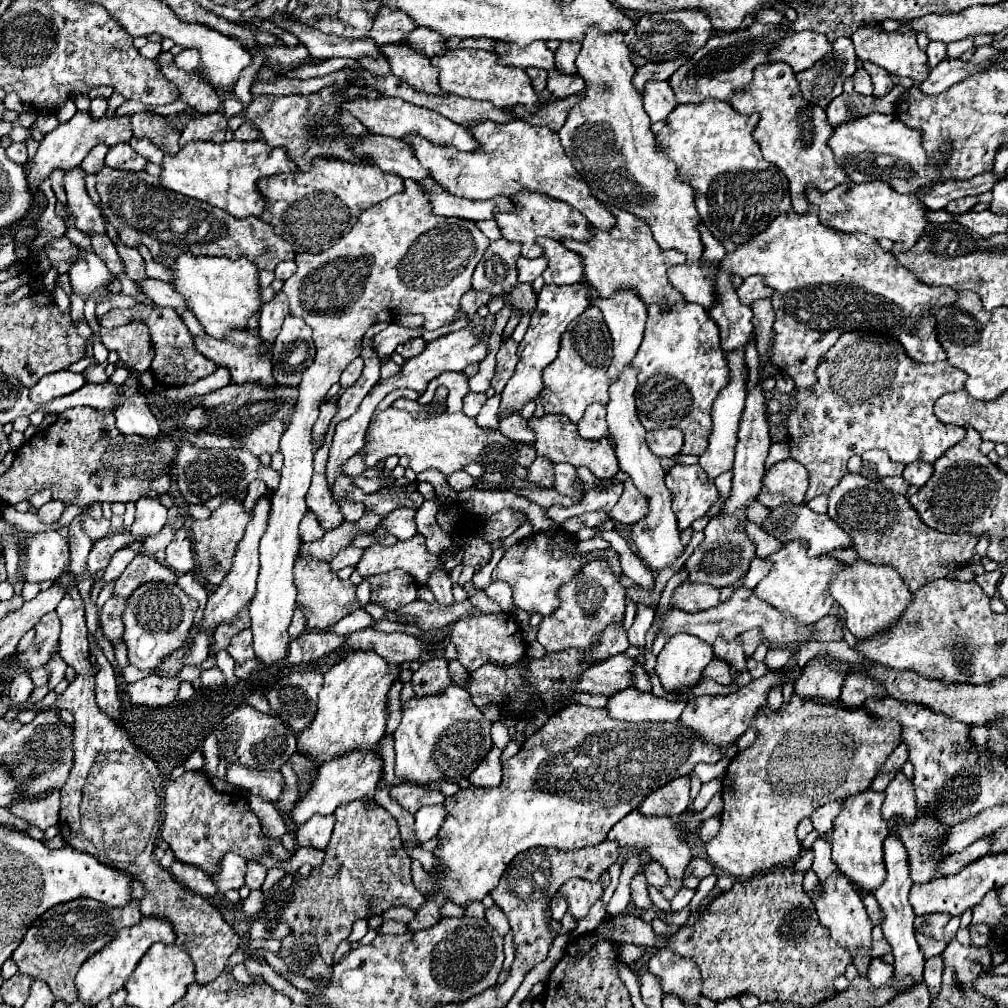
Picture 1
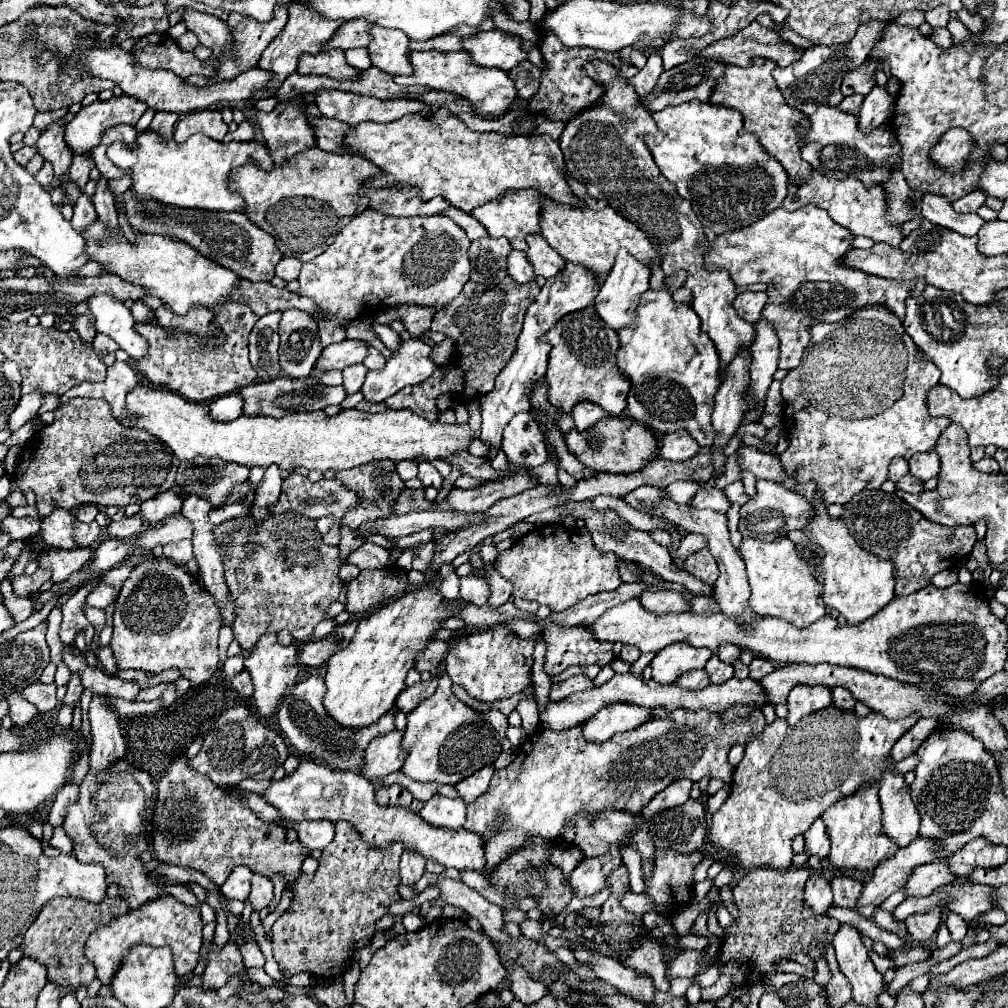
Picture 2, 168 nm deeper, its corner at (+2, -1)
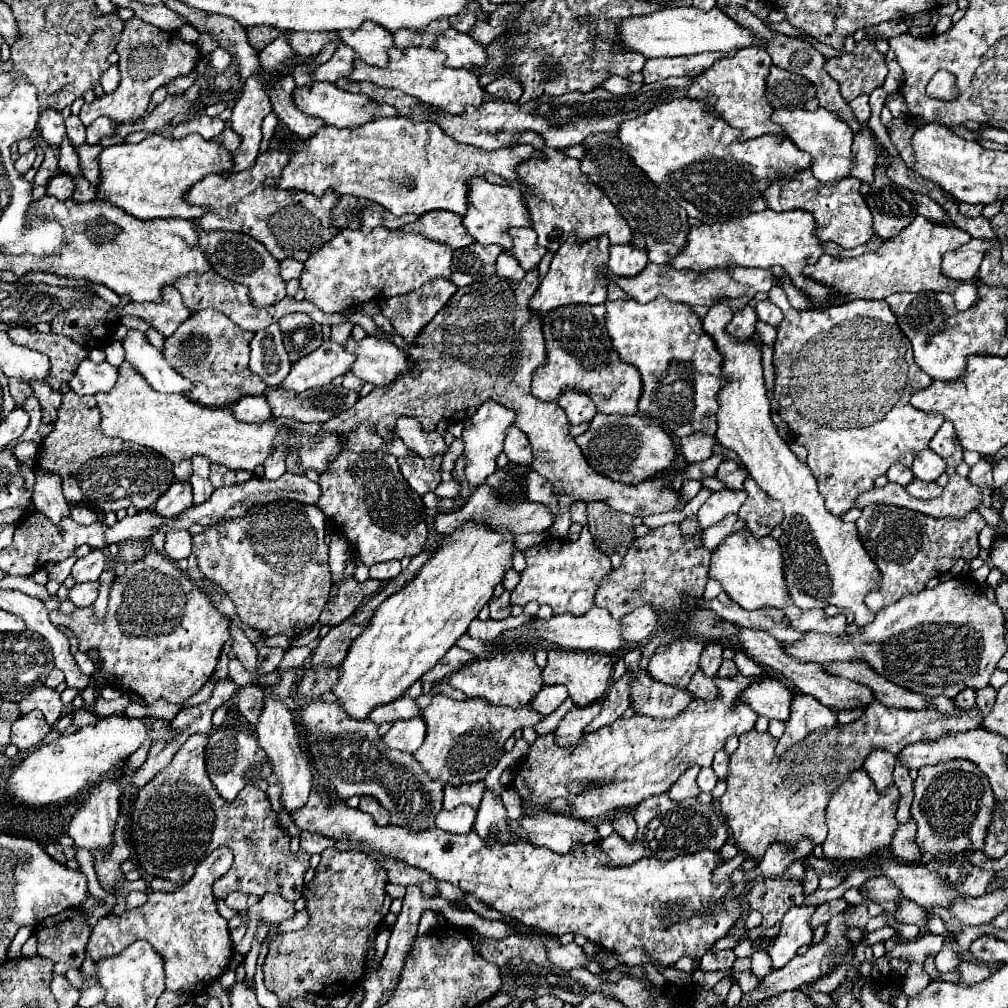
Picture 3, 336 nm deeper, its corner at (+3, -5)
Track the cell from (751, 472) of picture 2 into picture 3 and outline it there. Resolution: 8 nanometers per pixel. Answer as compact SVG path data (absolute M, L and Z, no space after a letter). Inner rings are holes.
M724 460L720 464L720 468L716 470L716 478L722 480L726 484L726 488L730 488L730 490L742 490L742 484L748 478L748 472L746 472L746 468L740 468L738 462Z

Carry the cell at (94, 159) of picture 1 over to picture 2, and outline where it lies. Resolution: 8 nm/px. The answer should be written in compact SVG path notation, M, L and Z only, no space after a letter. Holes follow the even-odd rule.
M81 154L73 156L73 162L71 162L69 174L67 174L69 182L73 182L79 190L83 190L85 184L87 184L87 180L89 180L89 170L93 166L95 166L95 162L93 162L91 156L81 156Z

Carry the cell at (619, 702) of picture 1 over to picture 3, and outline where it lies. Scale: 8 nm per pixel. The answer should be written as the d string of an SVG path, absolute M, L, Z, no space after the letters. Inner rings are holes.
M594 700L592 704L582 706L582 708L574 706L558 724L556 742L564 748L578 746L584 736L584 728L600 714L600 710L602 710L602 700Z

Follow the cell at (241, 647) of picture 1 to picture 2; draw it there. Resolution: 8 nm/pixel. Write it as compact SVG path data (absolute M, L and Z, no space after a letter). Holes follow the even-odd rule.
M233 656L233 658L227 658L227 662L225 662L225 666L223 666L223 672L225 672L225 676L229 676L229 678L233 678L233 676L237 676L245 666L243 666L243 658L241 656Z

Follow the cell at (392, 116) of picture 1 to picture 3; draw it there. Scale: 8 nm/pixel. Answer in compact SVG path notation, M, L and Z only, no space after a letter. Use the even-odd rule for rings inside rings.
M314 82L310 86L296 88L294 102L298 104L298 108L304 114L316 116L316 118L320 118L326 124L332 124L336 128L358 128L358 126L364 126L366 122L376 120L376 114L378 114L378 108L380 108L378 100L372 100L366 94L354 94L354 92L340 90L332 82Z

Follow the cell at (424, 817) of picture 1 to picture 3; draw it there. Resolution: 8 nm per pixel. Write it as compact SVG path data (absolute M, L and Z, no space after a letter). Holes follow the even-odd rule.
M458 806L454 810L442 808L436 814L436 826L446 832L452 832L452 834L466 834L472 830L474 818L476 818L476 810L468 808L468 806Z

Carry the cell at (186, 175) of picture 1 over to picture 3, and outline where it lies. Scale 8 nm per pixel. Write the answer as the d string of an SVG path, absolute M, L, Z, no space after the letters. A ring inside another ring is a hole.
M152 134L138 144L108 146L98 156L102 184L98 198L110 200L134 218L202 218L208 210L188 204L186 194L196 182L212 172L232 172L234 158L224 146L214 140L204 140L200 134L188 134L182 140Z

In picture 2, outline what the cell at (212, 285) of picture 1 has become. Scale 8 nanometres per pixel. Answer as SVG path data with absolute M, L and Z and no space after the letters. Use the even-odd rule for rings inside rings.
M99 220L93 222L89 230L85 228L81 236L85 238L85 252L89 252L89 260L99 262L107 274L115 274L129 284L145 288L147 294L157 296L163 300L163 304L171 306L175 314L187 314L187 310L195 304L203 304L207 308L213 304L225 304L225 296L239 282L239 276L235 276L231 270L221 268L219 264L201 256L189 244L171 236L137 232L135 244L131 244L123 236L121 228L111 230Z

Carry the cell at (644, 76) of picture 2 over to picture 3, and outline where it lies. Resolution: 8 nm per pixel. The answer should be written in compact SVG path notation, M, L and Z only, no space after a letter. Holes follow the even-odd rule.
M610 76L604 84L602 84L602 88L606 88L608 92L612 92L614 96L622 96L622 94L626 94L626 88L630 86L630 82L626 80L626 78L622 78L622 76Z

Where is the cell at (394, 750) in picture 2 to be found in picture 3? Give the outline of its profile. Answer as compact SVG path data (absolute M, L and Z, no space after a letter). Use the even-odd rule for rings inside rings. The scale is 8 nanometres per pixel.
M414 716L410 720L398 720L392 724L392 728L382 736L382 744L392 750L414 754L426 736L426 726L422 722L422 716Z

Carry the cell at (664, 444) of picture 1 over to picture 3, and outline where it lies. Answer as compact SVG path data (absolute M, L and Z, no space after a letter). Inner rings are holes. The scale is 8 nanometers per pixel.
M690 434L680 438L680 456L684 462L702 462L712 456L712 446L716 438L714 436L704 436L704 434Z

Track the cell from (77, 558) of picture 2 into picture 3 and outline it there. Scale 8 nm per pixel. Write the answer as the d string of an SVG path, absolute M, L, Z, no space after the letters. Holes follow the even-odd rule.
M92 550L88 556L76 560L76 564L72 568L72 578L76 582L98 580L104 570L104 564L106 564L106 558L104 558L102 550Z

